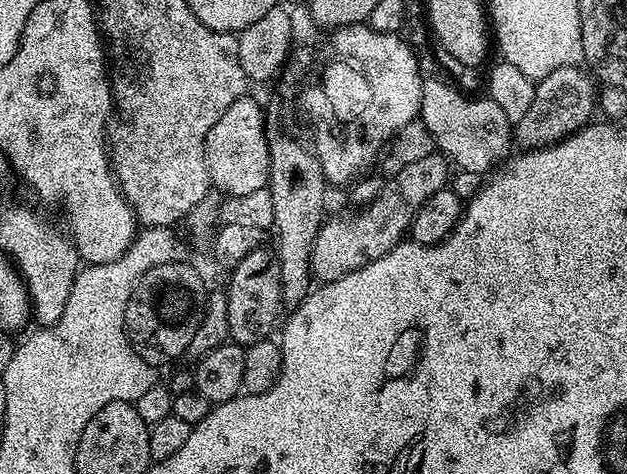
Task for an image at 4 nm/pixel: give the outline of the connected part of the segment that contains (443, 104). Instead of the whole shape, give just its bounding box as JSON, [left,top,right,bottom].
[419,77,515,176]

